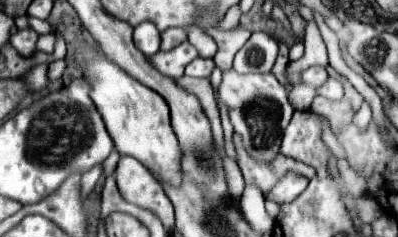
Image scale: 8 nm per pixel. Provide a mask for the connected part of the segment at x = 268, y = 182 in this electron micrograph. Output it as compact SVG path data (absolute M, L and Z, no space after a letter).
M233 134L233 144L235 144L235 152L237 152L237 164L241 168L245 184L255 184L263 192L263 196L267 196L271 192L271 188L275 186L275 182L287 172L295 172L305 178L313 178L313 174L315 174L315 170L311 166L295 162L293 158L285 158L281 154L271 164L253 162L253 158L249 158L245 154L239 134Z

